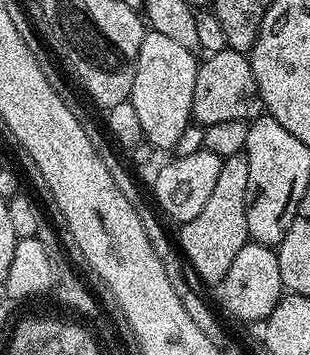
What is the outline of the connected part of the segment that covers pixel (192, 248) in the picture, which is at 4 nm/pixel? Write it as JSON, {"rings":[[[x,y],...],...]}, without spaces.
{"rings":[[[244,153],[223,159],[222,172],[218,172],[218,180],[214,183],[214,192],[210,192],[210,200],[206,200],[202,212],[198,212],[194,220],[179,227],[179,253],[186,259],[191,273],[196,273],[204,282],[219,284],[226,272],[230,272],[234,256],[238,256],[238,252],[242,252],[244,245],[250,241],[246,228],[249,184],[250,164]]]}

